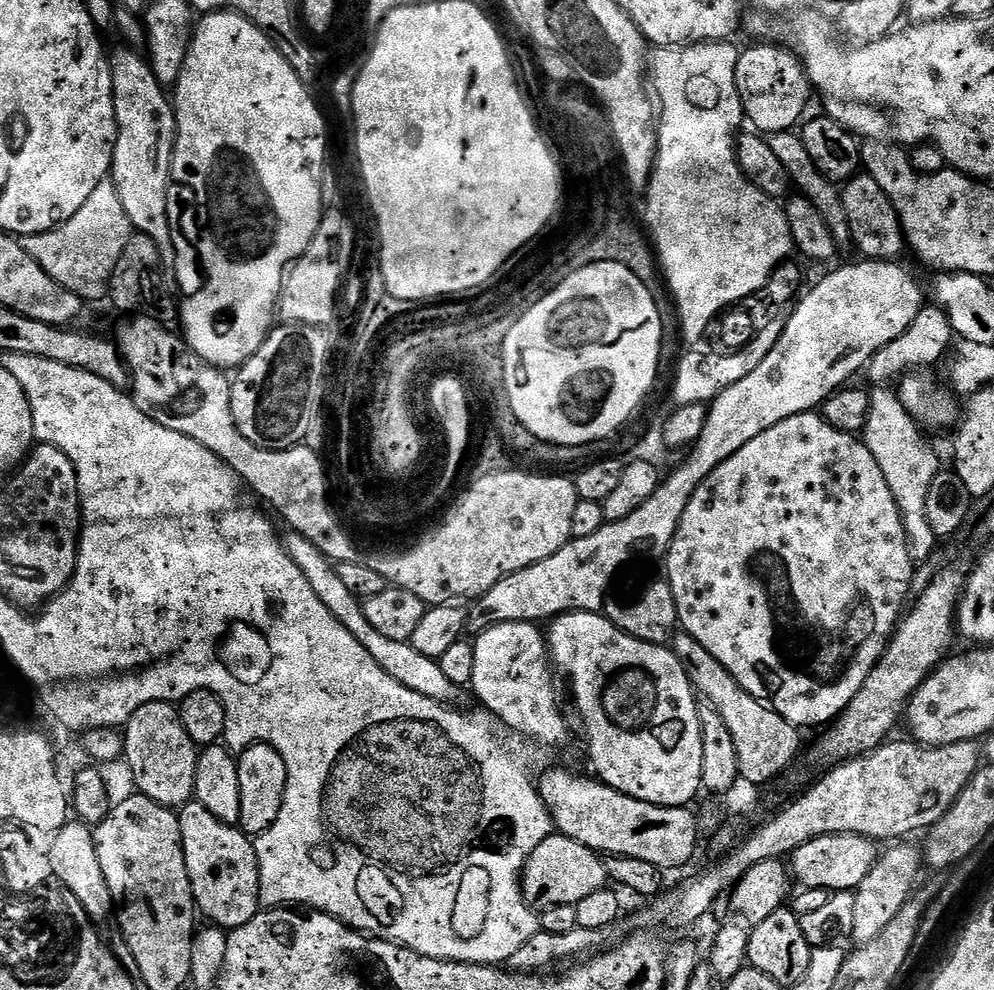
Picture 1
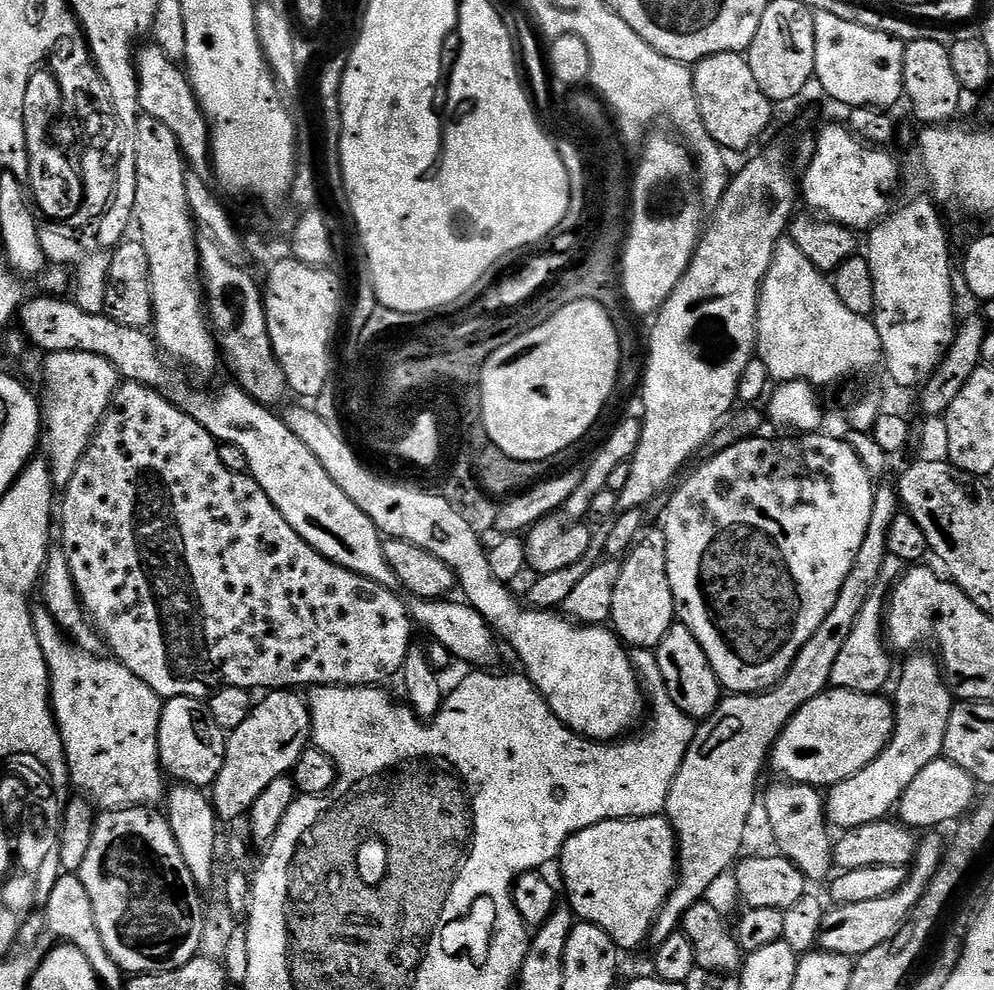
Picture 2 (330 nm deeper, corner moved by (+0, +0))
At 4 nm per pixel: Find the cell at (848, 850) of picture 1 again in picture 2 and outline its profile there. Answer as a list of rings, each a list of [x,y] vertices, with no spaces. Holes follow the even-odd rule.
[[[943,758],[935,760],[930,762],[930,766],[926,766],[926,770],[922,770],[922,774],[918,774],[918,778],[914,778],[914,782],[910,782],[906,794],[902,794],[898,819],[913,830],[936,830],[939,824],[951,825],[972,811],[978,800],[976,788],[978,789],[977,780],[966,774],[962,766]]]

